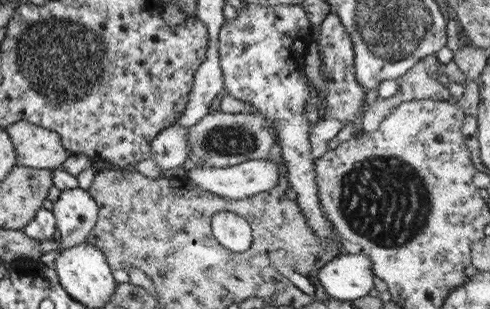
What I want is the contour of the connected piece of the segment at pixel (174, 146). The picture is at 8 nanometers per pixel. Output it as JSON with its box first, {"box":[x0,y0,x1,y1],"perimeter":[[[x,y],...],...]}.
{"box":[149,127,188,170],"perimeter":[[[165,127],[150,143],[149,159],[161,170],[179,167],[188,156],[187,137],[188,127]]]}

